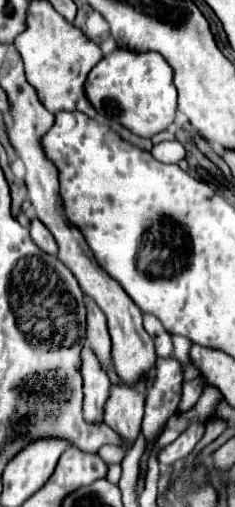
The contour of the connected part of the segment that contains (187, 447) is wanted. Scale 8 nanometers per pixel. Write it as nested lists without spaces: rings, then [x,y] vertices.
[[[195,424],[195,426],[189,426],[173,444],[165,446],[159,454],[159,464],[161,468],[167,468],[171,464],[175,464],[177,460],[183,460],[193,448],[195,444],[203,438],[203,432],[205,432],[205,426],[203,424]]]

